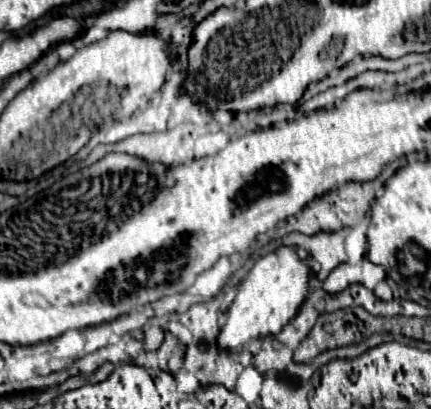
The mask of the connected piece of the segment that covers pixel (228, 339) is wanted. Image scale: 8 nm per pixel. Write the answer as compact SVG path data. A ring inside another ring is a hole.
M282 245L256 261L248 277L240 283L240 291L226 311L218 345L222 349L236 349L238 345L264 335L280 333L280 329L298 313L300 305L310 295L310 267L298 255L294 245Z

